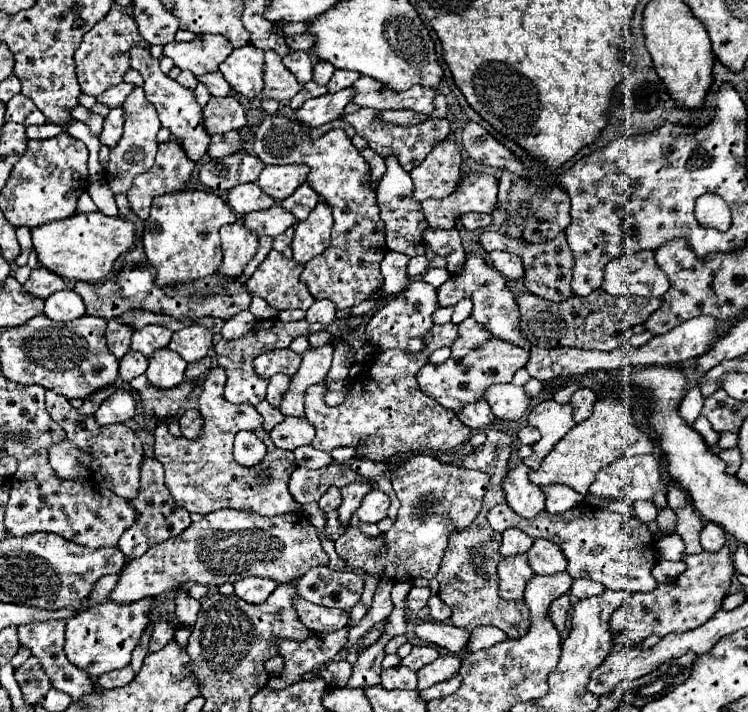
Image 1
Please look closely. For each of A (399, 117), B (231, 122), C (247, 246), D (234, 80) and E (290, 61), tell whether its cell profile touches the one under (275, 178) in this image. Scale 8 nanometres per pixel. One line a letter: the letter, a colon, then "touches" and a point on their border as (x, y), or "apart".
A: apart
B: apart
C: apart
D: apart
E: apart

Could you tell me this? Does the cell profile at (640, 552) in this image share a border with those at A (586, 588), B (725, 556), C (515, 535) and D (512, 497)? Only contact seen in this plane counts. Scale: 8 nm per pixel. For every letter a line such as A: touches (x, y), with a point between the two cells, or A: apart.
A: touches (593, 580)
B: touches (644, 592)
C: touches (521, 530)
D: touches (519, 514)

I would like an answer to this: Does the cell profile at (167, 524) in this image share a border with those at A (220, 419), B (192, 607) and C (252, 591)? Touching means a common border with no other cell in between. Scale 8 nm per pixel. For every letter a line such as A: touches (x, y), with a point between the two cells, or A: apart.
A: touches (168, 488)
B: apart
C: apart

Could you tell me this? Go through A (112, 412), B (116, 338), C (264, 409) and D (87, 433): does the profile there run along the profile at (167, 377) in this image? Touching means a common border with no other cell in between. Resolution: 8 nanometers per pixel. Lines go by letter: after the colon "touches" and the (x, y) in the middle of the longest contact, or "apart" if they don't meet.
A: apart
B: apart
C: apart
D: apart

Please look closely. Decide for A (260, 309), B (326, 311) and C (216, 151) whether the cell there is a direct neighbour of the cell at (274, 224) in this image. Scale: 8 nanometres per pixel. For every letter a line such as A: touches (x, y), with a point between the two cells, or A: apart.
A: apart
B: apart
C: apart

